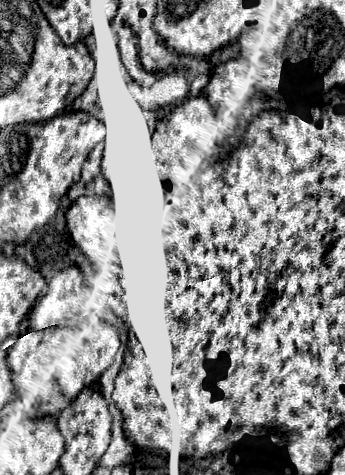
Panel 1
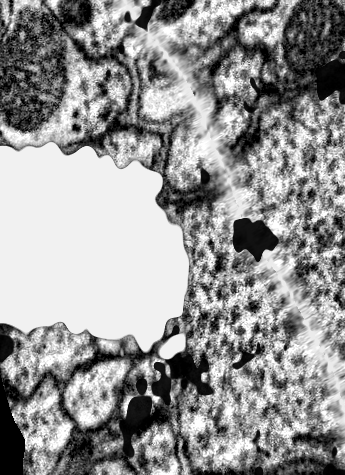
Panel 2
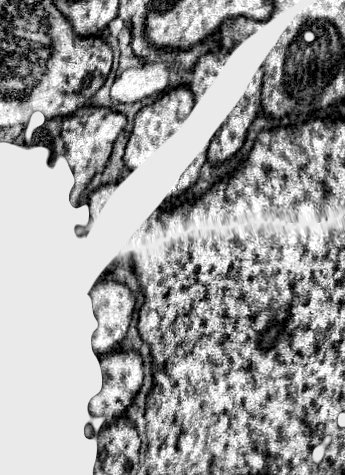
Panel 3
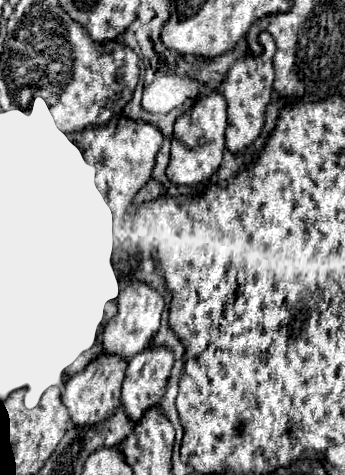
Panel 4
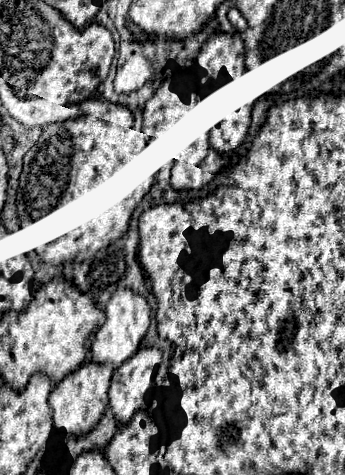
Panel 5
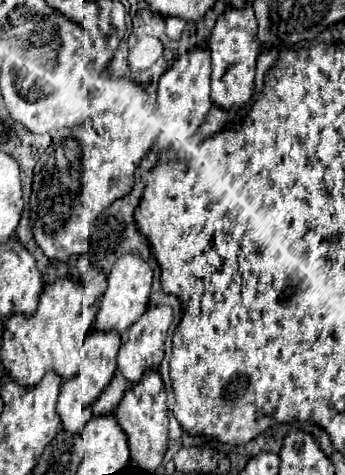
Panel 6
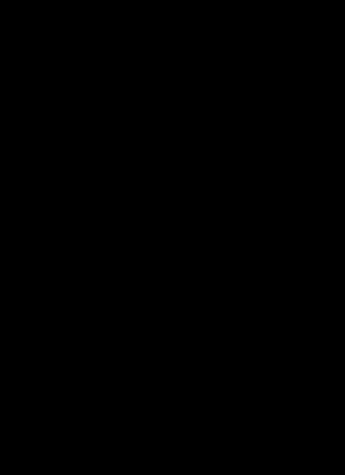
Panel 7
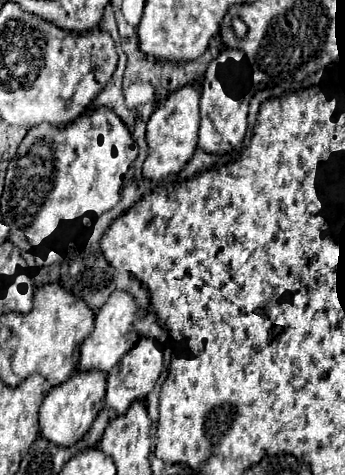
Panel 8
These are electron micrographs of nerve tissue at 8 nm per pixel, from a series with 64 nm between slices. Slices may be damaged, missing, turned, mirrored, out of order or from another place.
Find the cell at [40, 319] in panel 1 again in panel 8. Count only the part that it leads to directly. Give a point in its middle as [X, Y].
[115, 334]

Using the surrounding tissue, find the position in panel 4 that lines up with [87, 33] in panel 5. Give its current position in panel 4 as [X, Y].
[111, 51]

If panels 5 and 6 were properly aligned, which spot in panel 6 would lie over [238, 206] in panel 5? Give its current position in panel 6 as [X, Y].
[224, 154]

